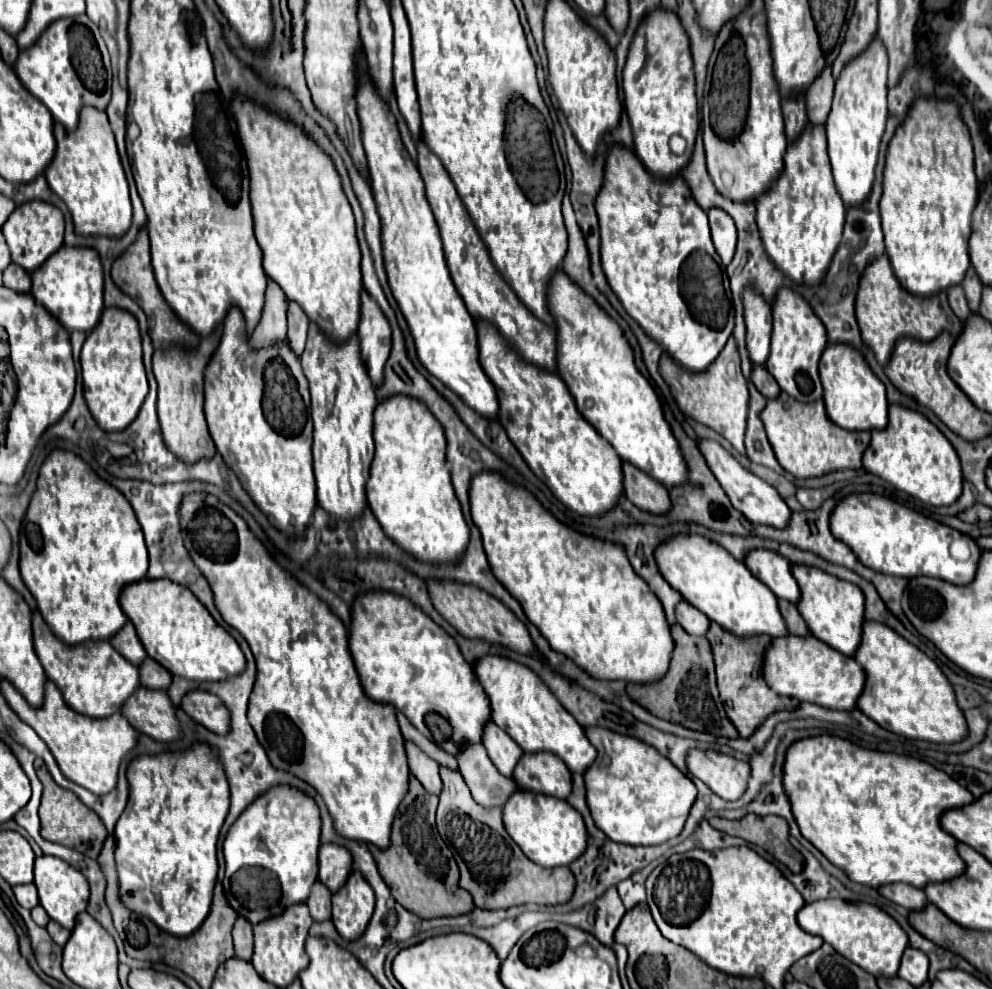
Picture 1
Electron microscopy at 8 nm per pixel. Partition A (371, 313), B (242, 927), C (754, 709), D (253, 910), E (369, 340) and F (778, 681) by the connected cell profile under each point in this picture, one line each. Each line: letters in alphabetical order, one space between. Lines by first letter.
A E
B
C
D
F

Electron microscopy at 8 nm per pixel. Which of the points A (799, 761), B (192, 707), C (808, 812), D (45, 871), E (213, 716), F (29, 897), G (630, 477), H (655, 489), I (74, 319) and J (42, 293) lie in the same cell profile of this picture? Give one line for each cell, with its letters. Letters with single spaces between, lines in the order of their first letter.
A C
B E
D
F
G H
I J

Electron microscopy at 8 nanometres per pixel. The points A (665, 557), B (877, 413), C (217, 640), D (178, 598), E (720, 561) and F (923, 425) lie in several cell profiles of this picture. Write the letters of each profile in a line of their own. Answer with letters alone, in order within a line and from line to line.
A E
B
C D
F

